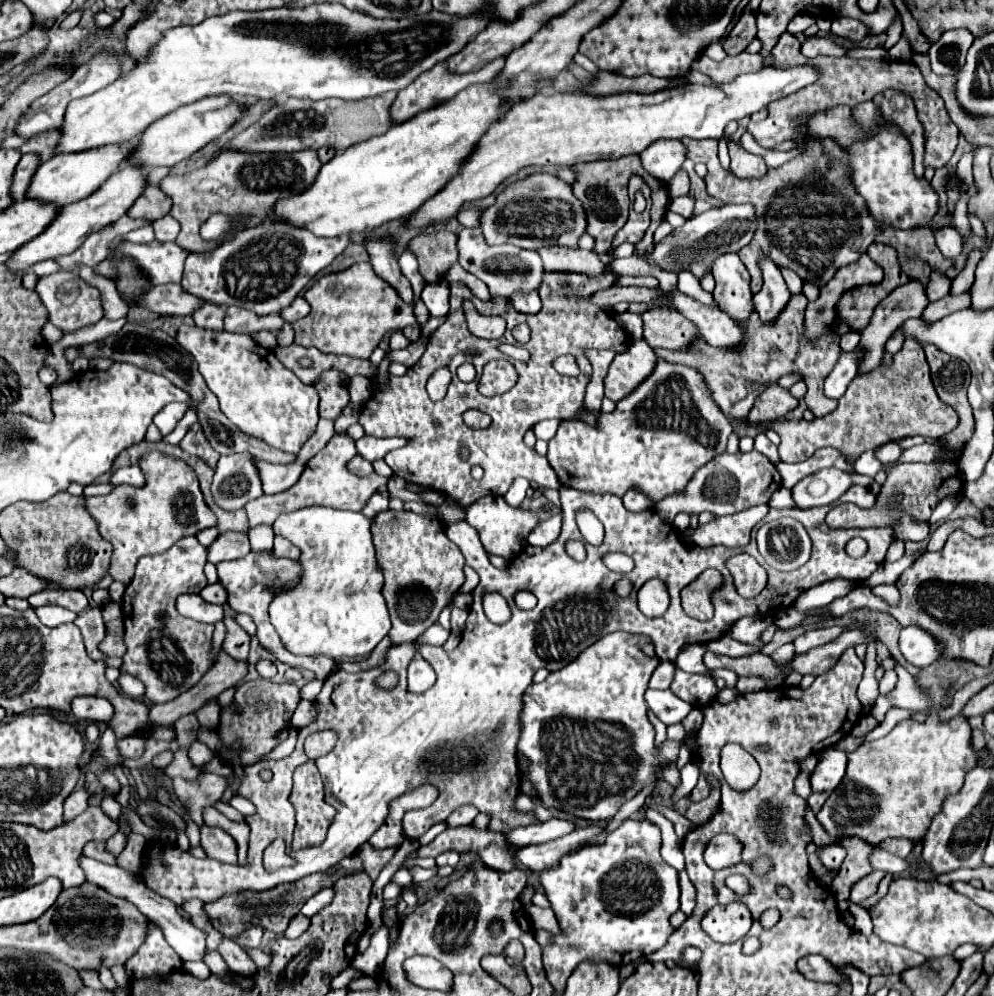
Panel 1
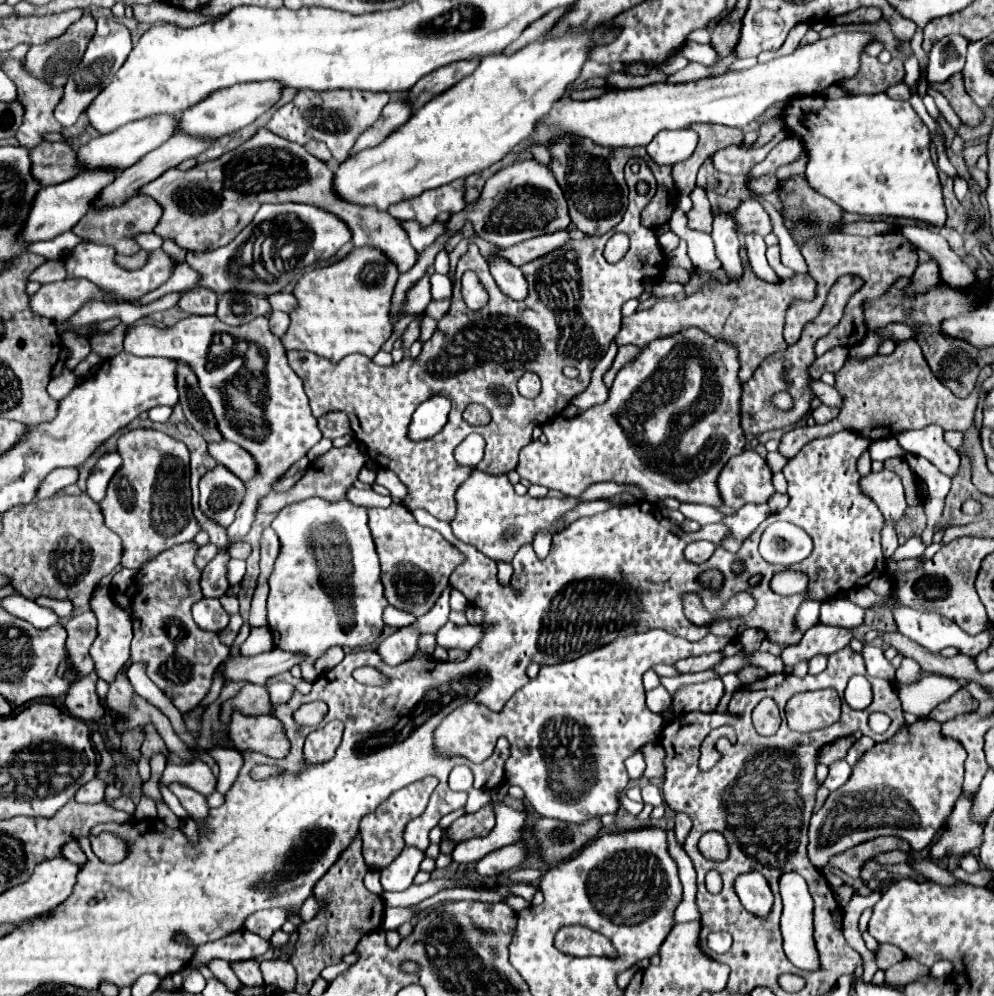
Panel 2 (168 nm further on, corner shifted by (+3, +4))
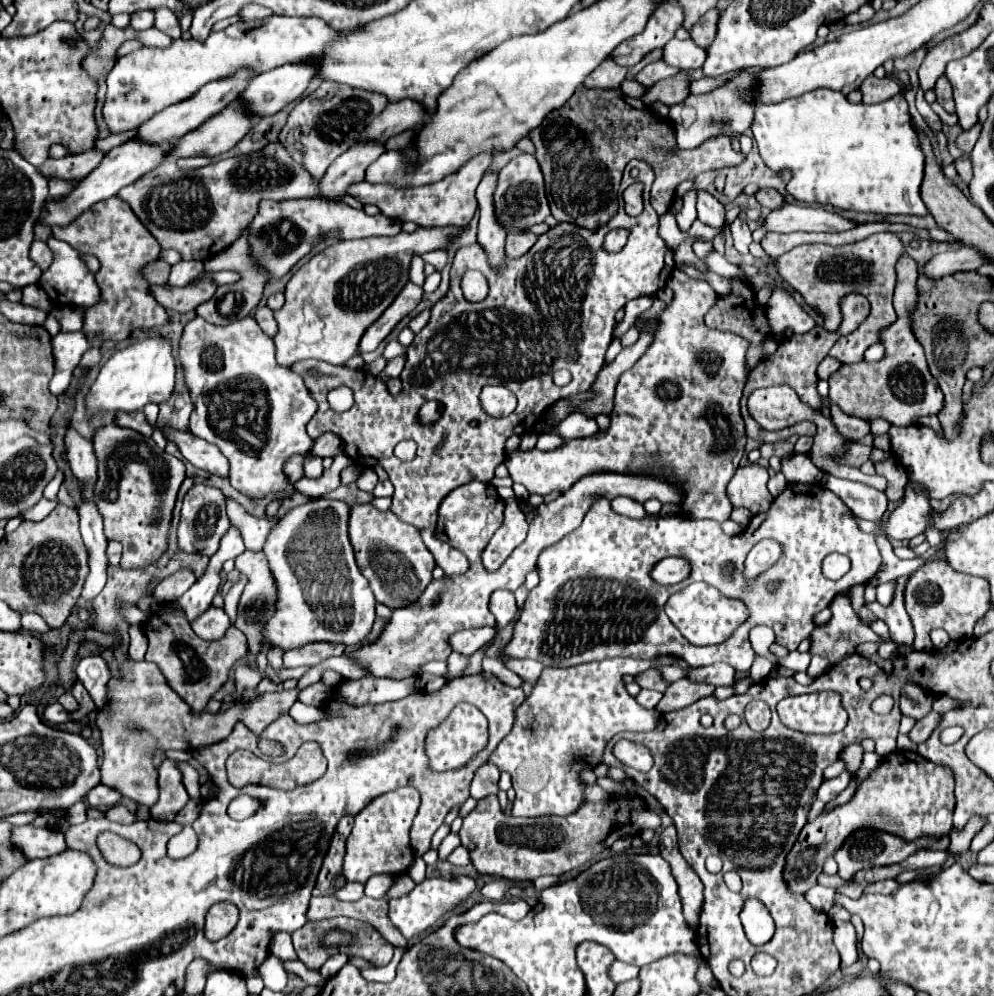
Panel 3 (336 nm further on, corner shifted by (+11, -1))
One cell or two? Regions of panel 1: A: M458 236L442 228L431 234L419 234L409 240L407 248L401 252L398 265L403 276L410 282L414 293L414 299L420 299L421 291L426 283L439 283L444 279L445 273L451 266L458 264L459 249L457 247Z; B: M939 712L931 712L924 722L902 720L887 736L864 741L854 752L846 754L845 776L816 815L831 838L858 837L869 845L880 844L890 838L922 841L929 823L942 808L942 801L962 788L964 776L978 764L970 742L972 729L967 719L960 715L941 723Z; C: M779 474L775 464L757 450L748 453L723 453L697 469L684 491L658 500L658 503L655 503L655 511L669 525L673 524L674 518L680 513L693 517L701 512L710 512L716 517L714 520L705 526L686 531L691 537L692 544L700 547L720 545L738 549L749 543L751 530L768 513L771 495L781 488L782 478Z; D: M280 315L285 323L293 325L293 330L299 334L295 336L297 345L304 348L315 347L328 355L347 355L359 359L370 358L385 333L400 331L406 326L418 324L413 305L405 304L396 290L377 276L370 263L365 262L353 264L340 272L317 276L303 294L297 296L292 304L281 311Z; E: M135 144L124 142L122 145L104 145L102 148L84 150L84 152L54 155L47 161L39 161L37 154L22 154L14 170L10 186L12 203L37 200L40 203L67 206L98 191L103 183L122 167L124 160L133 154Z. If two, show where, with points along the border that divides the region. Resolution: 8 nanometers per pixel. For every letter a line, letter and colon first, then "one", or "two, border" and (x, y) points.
A: two, border (406, 250), (410, 251), (414, 256), (417, 261), (418, 272), (426, 282)
B: one
C: two, border (767, 504), (759, 503), (731, 514), (718, 515), (716, 517)
D: two, border (303, 294), (302, 297), (308, 303), (309, 311), (291, 324)
E: two, border (41, 162), (30, 177), (25, 190), (26, 198)

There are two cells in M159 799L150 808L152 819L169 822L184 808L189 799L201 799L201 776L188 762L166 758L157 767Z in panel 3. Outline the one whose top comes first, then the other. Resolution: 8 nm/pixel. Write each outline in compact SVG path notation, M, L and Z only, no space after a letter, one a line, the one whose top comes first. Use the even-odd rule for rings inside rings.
M166 758L157 767L159 788L159 799L150 808L152 819L155 821L169 822L174 820L177 813L184 808L191 799L183 785L182 774L177 769L177 760Z
M179 762L177 769L180 770L180 773L182 774L183 785L189 797L192 799L201 799L201 776L197 770L193 769L192 766L188 764L188 762Z

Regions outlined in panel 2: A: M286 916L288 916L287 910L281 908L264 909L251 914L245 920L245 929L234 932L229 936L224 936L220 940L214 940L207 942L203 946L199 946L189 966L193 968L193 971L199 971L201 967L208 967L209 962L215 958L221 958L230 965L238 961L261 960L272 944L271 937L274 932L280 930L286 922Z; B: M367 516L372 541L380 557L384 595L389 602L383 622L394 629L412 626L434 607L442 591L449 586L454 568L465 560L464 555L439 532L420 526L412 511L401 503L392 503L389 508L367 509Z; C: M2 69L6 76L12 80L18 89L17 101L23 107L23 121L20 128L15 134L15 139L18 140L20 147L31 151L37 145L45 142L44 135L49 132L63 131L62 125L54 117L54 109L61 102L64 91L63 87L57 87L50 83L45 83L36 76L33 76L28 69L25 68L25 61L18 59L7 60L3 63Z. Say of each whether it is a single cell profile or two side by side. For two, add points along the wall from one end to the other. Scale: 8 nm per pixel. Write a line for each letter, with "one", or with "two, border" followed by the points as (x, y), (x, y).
A: two, border (244, 929), (253, 931), (271, 941)
B: two, border (389, 605), (411, 612), (417, 618)
C: one

